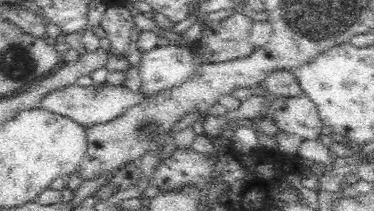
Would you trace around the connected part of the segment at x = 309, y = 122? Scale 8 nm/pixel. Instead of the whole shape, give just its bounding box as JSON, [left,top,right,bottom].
[269,94,323,141]

